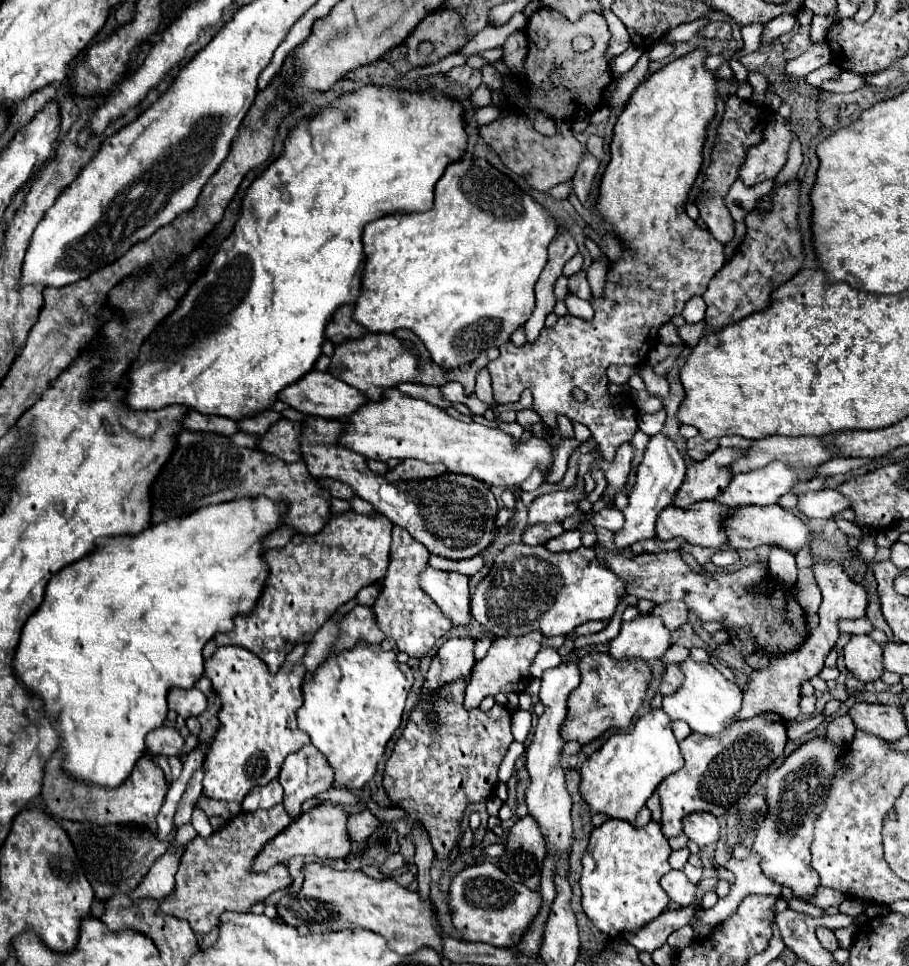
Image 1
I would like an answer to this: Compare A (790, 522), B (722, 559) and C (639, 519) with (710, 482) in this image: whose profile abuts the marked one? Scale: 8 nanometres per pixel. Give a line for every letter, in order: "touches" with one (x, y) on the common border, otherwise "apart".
A: apart
B: apart
C: touches (680, 486)

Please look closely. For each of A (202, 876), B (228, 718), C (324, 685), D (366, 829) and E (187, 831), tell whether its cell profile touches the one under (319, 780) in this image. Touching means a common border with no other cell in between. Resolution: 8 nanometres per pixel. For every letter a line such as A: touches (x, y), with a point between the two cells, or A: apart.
A: touches (287, 811)
B: touches (290, 754)
C: touches (327, 761)
D: apart
E: apart

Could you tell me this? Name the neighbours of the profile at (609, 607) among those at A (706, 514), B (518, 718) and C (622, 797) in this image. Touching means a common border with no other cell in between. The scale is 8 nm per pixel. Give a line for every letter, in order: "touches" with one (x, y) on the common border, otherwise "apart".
A: apart
B: apart
C: apart

